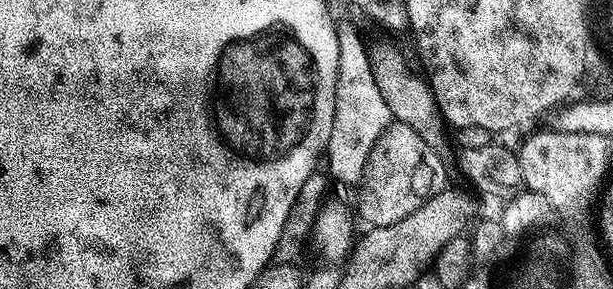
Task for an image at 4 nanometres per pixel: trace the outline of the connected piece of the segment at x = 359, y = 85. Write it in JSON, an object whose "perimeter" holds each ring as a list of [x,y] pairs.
{"perimeter":[[[337,23],[336,34],[338,36],[338,76],[336,78],[336,101],[334,102],[334,126],[330,130],[328,147],[326,149],[326,164],[328,168],[344,184],[359,185],[361,177],[364,176],[366,158],[374,142],[393,123],[393,117],[388,106],[382,98],[375,76],[372,73],[372,61],[369,51],[364,50],[364,42],[356,33],[352,24]]]}

